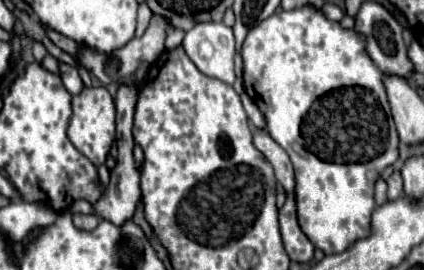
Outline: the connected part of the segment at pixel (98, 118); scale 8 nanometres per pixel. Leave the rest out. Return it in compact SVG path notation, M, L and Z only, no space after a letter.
M83 88L81 94L71 100L73 116L69 122L69 138L73 146L83 152L93 164L103 164L105 156L115 140L115 104L105 88Z

